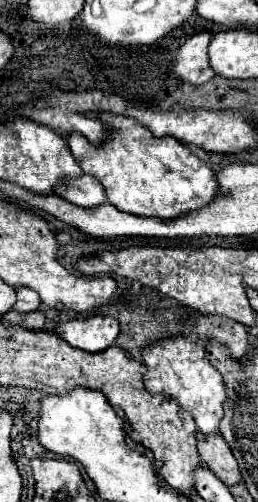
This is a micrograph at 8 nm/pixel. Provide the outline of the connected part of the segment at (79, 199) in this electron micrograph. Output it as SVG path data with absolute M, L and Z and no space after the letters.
M83 174L77 180L59 184L55 188L55 194L81 208L95 208L95 206L101 206L107 202L103 184L99 184L99 180L95 180L93 176L87 176L87 174Z

